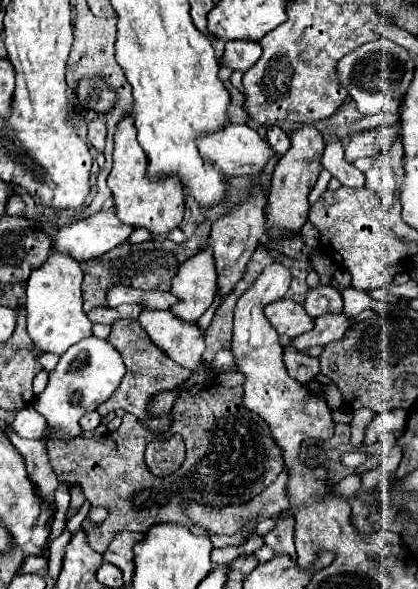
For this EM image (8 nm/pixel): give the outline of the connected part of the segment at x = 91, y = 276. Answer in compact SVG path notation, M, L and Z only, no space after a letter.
M205 222L197 228L197 232L177 244L167 238L155 238L151 242L141 242L141 244L131 244L123 242L117 248L105 252L105 256L97 256L97 260L87 260L81 264L83 268L83 312L91 312L93 308L99 306L109 306L107 304L107 292L115 284L125 284L131 288L143 288L143 290L169 290L171 288L171 278L177 274L179 266L189 260L191 256L197 254L203 244L207 244L209 238L209 226L211 222Z

